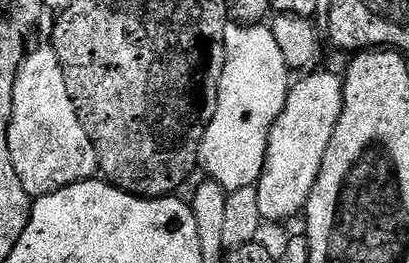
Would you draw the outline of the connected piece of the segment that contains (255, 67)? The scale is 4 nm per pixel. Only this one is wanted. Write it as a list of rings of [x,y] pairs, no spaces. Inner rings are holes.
[[[230,23],[224,31],[224,47],[226,62],[220,75],[216,115],[212,115],[212,123],[208,123],[202,146],[198,149],[198,160],[201,168],[206,168],[205,176],[214,181],[221,189],[227,191],[257,186],[260,175],[264,171],[264,159],[268,151],[268,135],[280,115],[284,111],[286,96],[290,94],[292,70],[287,67],[283,53],[276,43],[273,28],[266,23]]]

